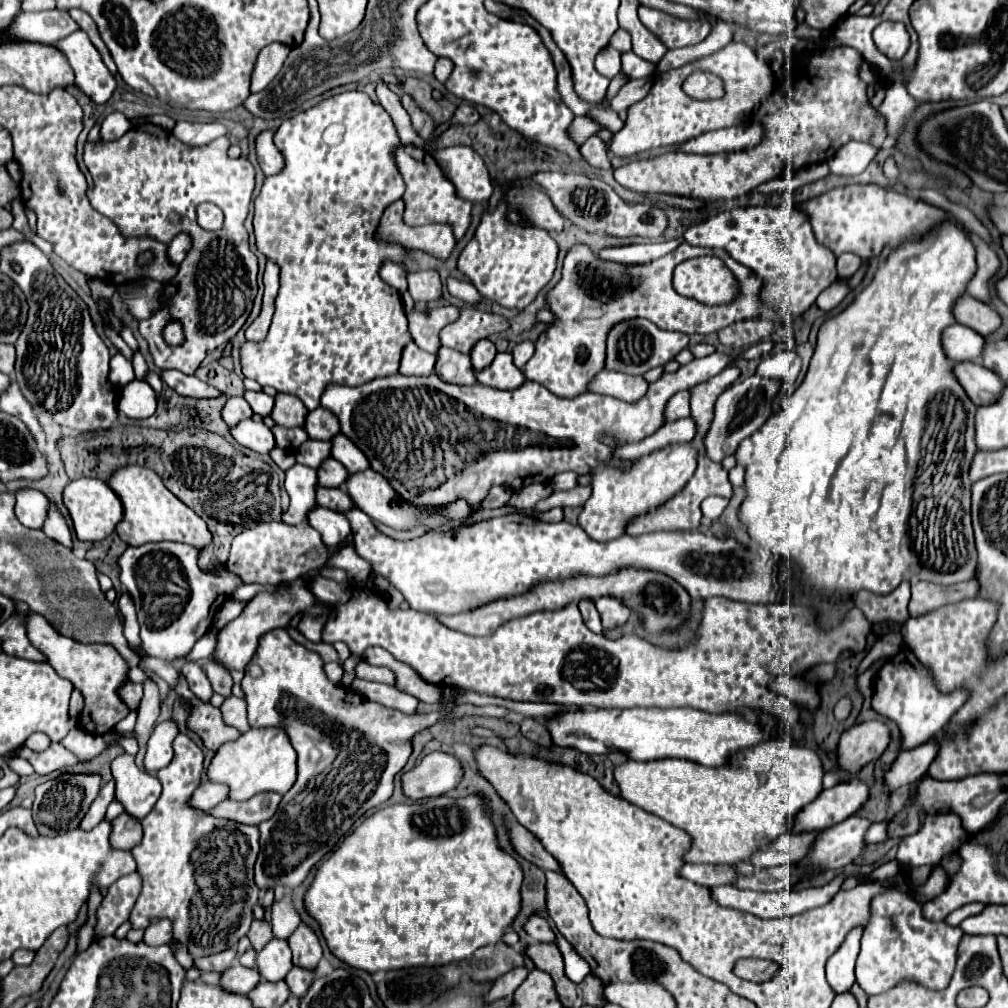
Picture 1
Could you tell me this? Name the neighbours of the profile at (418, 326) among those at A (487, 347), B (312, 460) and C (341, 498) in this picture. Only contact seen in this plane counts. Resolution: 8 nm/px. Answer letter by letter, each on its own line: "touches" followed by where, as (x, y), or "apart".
A: apart
B: apart
C: apart

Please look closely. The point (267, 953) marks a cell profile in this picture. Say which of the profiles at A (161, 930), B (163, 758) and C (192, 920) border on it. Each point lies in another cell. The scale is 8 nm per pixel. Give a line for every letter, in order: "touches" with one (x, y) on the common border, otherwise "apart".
A: apart
B: apart
C: apart

